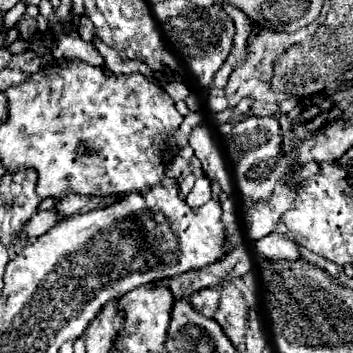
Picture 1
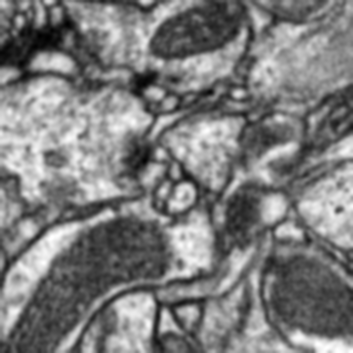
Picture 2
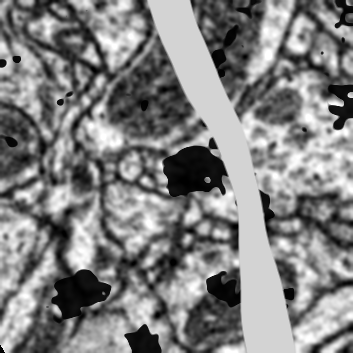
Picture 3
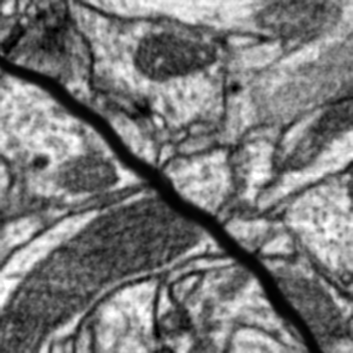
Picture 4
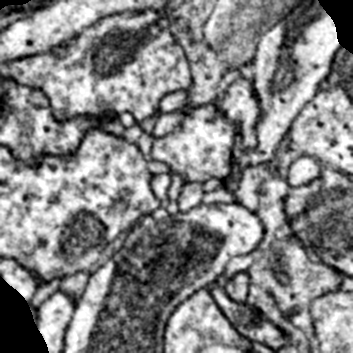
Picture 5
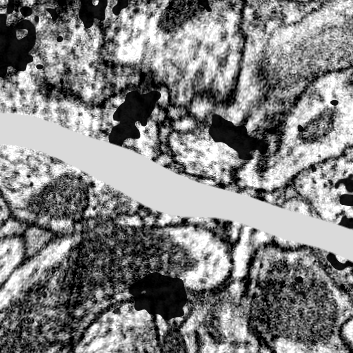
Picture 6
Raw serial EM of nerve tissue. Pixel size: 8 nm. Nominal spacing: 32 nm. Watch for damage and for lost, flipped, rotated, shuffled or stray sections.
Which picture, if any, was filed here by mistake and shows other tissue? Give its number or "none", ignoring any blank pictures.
none

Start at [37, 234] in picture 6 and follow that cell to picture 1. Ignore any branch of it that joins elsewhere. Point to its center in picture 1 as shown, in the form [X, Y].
[72, 203]

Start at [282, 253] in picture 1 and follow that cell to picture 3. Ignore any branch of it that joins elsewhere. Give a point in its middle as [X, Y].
[32, 192]

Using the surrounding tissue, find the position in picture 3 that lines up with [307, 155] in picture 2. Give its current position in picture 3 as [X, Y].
[56, 271]

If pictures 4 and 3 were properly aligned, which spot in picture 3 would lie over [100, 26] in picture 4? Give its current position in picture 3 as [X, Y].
[339, 270]

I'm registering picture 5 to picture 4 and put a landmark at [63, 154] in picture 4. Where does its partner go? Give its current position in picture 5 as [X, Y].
[56, 227]

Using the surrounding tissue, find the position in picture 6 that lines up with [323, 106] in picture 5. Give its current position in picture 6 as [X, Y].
[342, 168]

